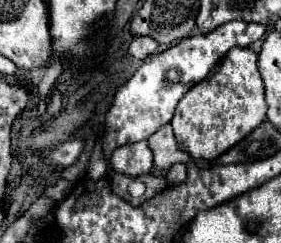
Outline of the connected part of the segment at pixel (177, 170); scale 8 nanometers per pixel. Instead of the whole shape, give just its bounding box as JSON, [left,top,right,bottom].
[168,164,186,186]

